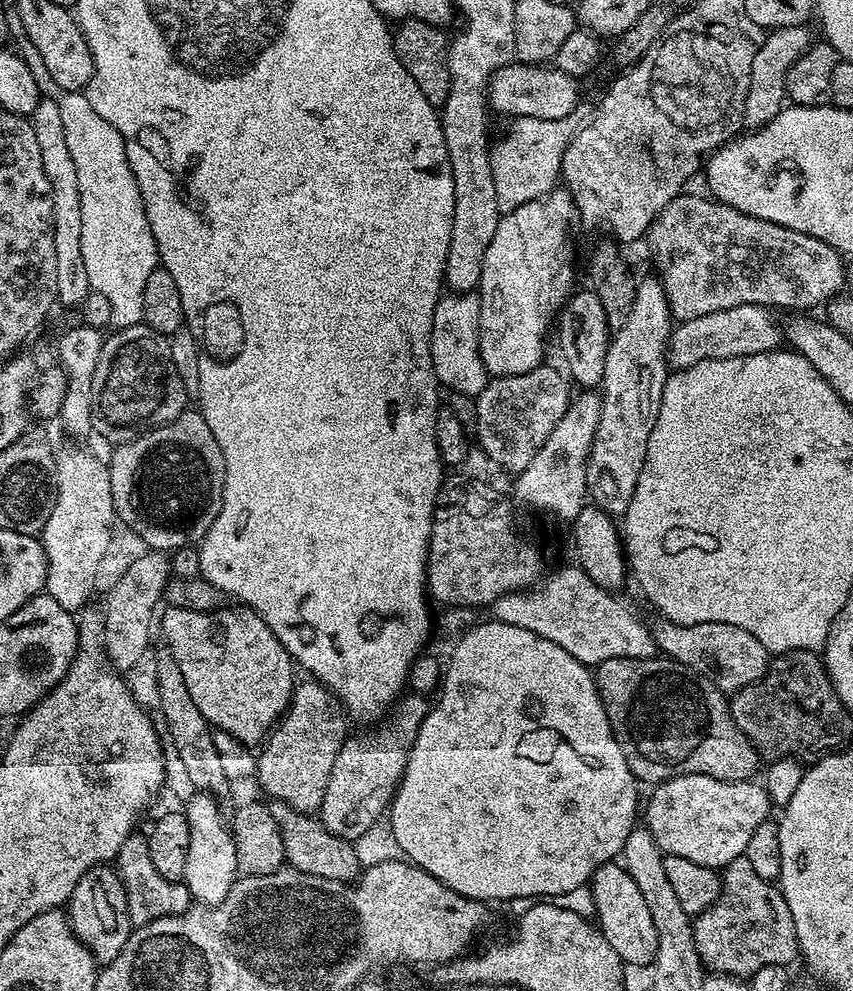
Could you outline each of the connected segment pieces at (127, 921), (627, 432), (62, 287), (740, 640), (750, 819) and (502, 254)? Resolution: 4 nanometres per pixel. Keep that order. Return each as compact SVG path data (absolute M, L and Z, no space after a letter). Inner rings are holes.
M97 866L82 874L67 902L66 915L72 923L74 934L91 950L92 957L100 966L122 954L122 946L126 946L134 927L130 910L126 906L124 883L120 880L119 872L112 866Z
M655 275L648 276L645 280L641 279L636 286L636 297L634 298L634 306L630 310L630 318L626 318L626 323L622 325L622 330L611 333L608 342L606 370L604 371L601 395L601 417L598 421L597 433L594 434L593 445L590 446L588 458L587 495L595 507L601 508L601 510L613 518L623 517L624 511L630 506L630 498L634 498L634 486L638 486L638 474L642 474L642 466L646 462L646 446L650 446L650 430L654 430L654 422L658 422L658 406L662 406L662 390L670 375L668 336L672 333L673 327L672 311L668 309L668 299L659 279Z
M41 97L38 106L30 117L34 126L34 136L41 151L42 170L46 173L51 188L51 205L54 207L54 250L57 263L57 301L62 305L83 305L91 292L86 266L82 259L82 218L81 196L78 194L78 176L74 158L67 149L66 132L62 117L54 101Z
M661 616L656 620L650 627L657 649L669 659L710 678L725 693L730 694L760 680L771 664L771 653L754 634L740 626L720 622L678 624Z
M686 774L663 780L651 789L652 797L648 800L648 820L646 826L654 834L660 851L670 856L690 858L690 862L698 862L698 866L706 866L722 870L734 858L744 855L746 846L750 846L750 838L762 822L769 819L774 805L763 783L746 780L715 780L702 774Z
M553 190L548 195L538 198L534 202L526 202L518 206L512 212L505 212L498 222L498 230L494 230L494 238L486 250L486 258L482 258L482 278L478 295L480 297L480 353L482 362L486 366L489 377L513 376L514 374L526 374L526 370L534 370L545 363L544 339L548 336L548 327L553 327L558 313L564 307L570 293L573 291L572 279L576 276L576 235L582 229L582 221L578 210L572 201L572 195L567 190Z

